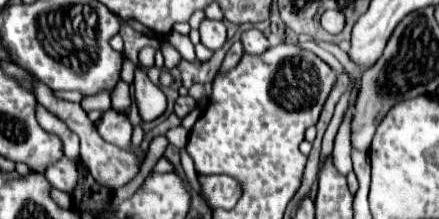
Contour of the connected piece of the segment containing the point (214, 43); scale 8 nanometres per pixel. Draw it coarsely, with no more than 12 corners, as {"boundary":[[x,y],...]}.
{"boundary":[[204,19],[200,41],[210,51],[226,43],[226,27],[222,21]]}

